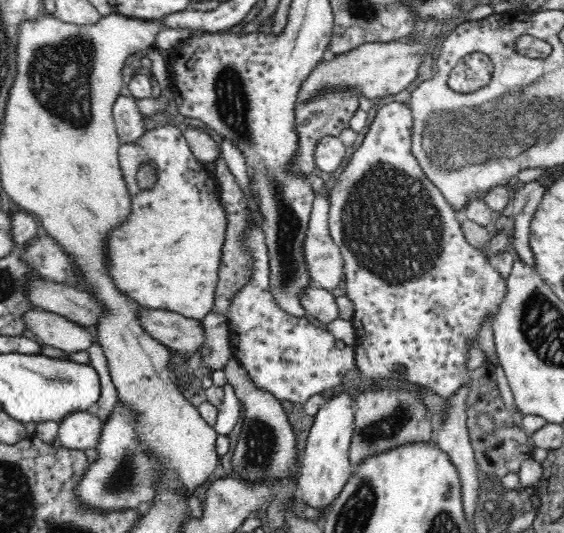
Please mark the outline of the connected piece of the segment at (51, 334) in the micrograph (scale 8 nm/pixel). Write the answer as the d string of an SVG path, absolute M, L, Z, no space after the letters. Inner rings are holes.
M33 307L28 309L23 320L25 327L38 336L42 345L67 353L82 352L93 345L92 335L86 328L52 312Z

